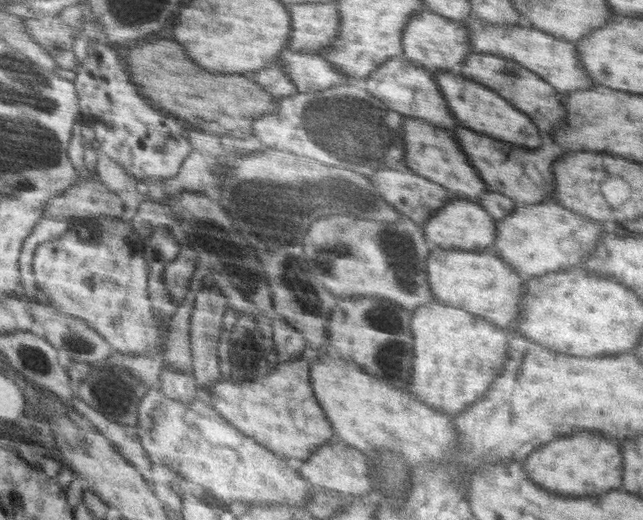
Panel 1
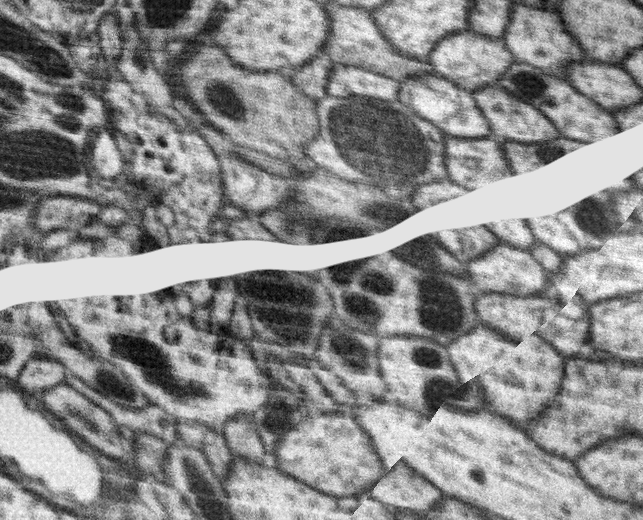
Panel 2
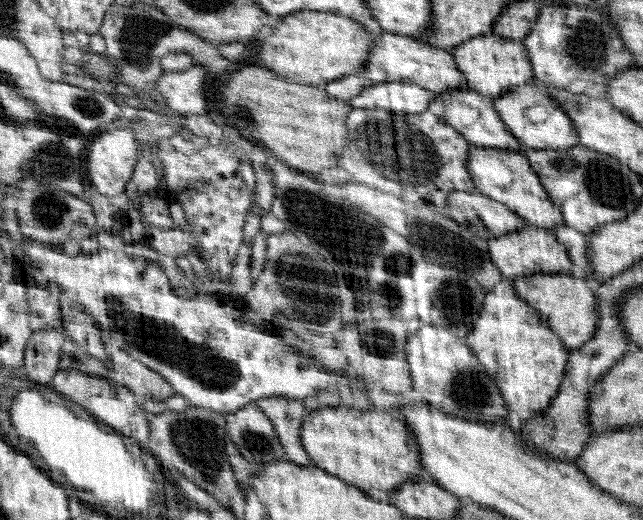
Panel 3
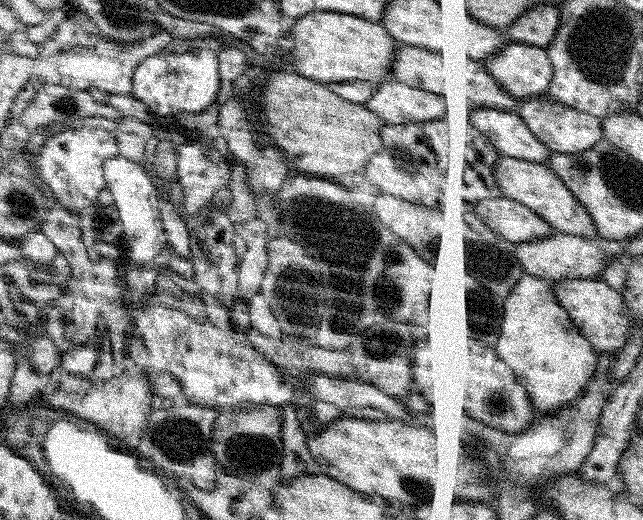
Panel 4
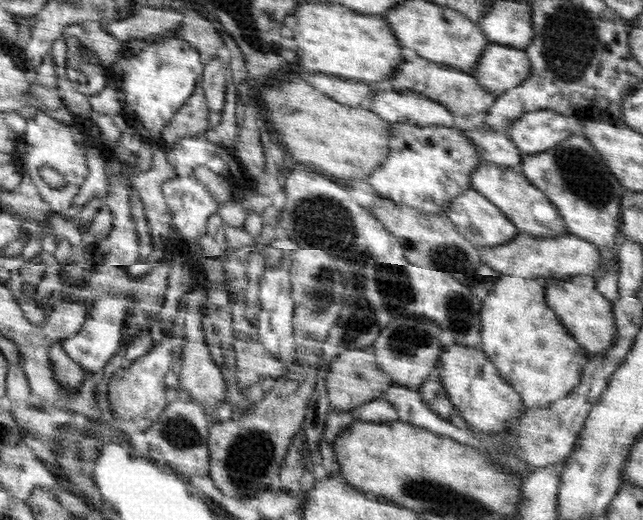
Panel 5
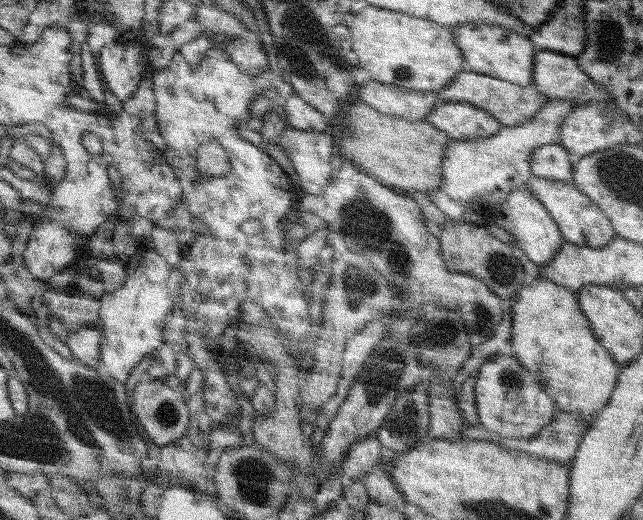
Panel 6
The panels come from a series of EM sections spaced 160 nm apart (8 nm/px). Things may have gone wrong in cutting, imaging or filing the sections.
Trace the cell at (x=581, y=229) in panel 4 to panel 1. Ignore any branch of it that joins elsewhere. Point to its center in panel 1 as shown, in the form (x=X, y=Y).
(x=433, y=152)

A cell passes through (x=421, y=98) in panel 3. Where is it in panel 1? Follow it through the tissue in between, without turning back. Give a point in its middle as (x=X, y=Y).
(x=310, y=72)

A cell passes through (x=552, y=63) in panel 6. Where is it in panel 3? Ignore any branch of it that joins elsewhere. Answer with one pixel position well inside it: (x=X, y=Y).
(x=493, y=65)

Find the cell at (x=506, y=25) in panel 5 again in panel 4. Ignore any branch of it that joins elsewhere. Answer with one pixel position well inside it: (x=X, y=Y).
(x=538, y=27)

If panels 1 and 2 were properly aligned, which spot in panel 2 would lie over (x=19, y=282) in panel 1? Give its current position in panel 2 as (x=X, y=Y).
(x=47, y=324)

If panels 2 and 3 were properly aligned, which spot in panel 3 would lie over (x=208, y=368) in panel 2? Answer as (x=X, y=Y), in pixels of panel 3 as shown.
(x=209, y=339)

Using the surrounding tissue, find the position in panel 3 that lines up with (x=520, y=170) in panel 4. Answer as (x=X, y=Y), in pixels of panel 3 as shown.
(x=511, y=170)

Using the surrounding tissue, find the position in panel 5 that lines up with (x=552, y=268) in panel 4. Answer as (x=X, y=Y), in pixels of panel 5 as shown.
(x=502, y=264)

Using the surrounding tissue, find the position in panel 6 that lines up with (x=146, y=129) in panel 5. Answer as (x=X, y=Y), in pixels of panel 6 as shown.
(x=180, y=139)

